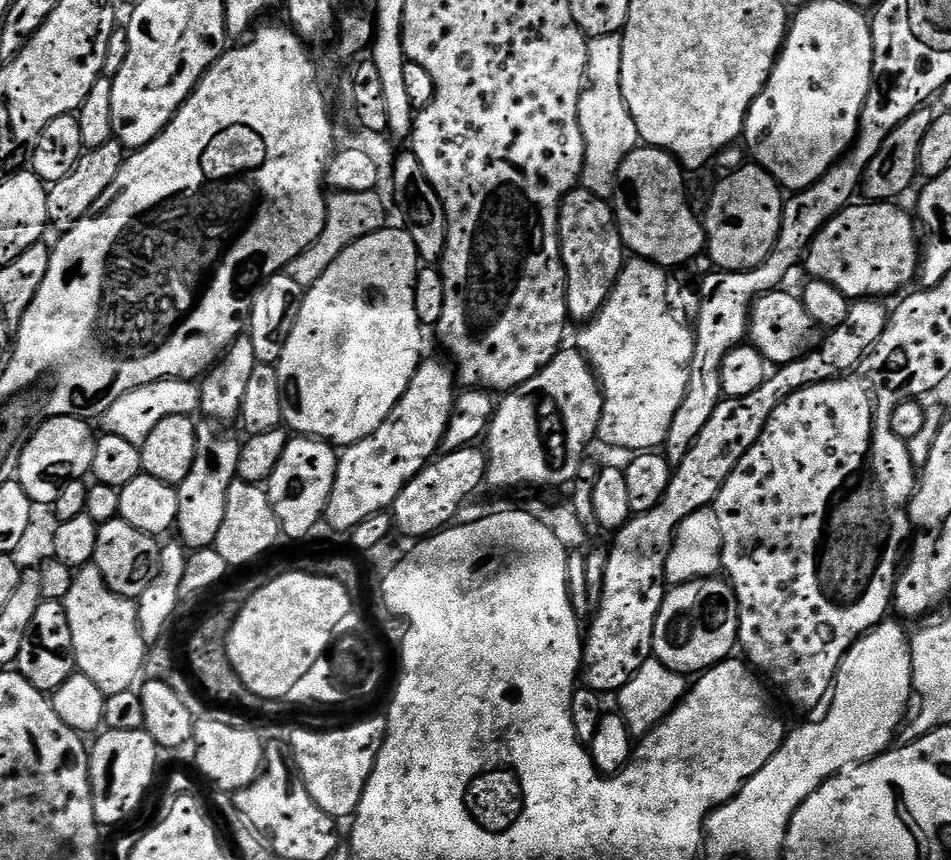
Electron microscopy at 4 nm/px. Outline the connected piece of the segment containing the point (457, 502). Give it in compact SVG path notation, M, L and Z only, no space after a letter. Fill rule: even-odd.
M469 446L437 455L425 464L392 503L390 511L395 527L415 538L427 538L449 527L457 519L456 511L463 506L464 499L474 495L480 484L482 488L487 474L488 457L483 447Z

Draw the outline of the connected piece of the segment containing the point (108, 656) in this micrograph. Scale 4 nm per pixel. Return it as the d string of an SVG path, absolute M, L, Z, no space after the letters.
M95 563L85 564L73 576L76 577L62 599L66 618L70 618L70 634L74 634L77 669L86 674L90 682L97 684L105 697L132 688L141 679L146 655L135 603L129 597L110 590Z

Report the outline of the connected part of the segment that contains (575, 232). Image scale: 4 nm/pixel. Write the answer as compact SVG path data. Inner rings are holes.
M580 186L560 204L560 257L568 289L566 302L573 321L587 322L600 312L626 263L626 249L616 225L613 205Z

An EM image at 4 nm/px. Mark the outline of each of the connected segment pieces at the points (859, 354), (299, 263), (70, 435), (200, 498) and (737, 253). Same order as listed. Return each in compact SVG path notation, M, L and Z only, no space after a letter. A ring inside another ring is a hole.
M861 298L852 304L842 326L831 329L818 346L789 364L779 365L754 394L746 398L721 399L718 410L710 414L710 422L702 426L702 434L690 446L686 458L675 465L670 486L658 506L628 517L621 528L615 529L612 548L607 549L606 578L602 582L602 598L595 605L592 625L582 636L584 654L580 657L583 687L601 694L619 693L630 678L650 659L654 642L654 626L658 610L662 610L666 581L666 558L672 549L676 530L690 514L703 512L715 501L726 478L738 466L742 454L758 442L770 414L790 394L799 388L821 384L845 376L872 351L888 325L890 308L883 299ZM824 340L824 341L823 341ZM596 612L596 617L595 616Z
M376 190L370 192L333 191L327 197L326 226L322 226L322 234L318 234L318 238L311 246L302 250L302 254L298 254L298 258L289 262L286 275L294 278L298 286L302 286L305 290L312 288L314 282L318 282L318 278L322 278L322 274L326 274L326 270L334 266L336 259L351 244L386 227L389 223L388 208L378 193L379 191Z
M50 416L41 423L44 425L36 433L33 431L25 439L18 479L33 505L55 505L60 488L66 481L78 480L91 473L97 433L92 432L91 426L84 420L87 419L80 416Z
M204 418L196 426L196 453L194 466L190 466L190 474L176 488L178 494L178 518L176 519L175 535L185 549L213 547L218 538L218 530L222 527L222 517L226 514L226 494L232 489L232 484L237 480L236 467L241 441L224 433L225 425L212 418Z
M748 162L745 168L732 172L712 192L708 200L708 209L703 210L702 219L705 231L708 234L706 256L713 260L715 267L720 270L735 270L737 268L753 268L763 262L774 250L776 239L782 226L784 213L785 193L776 179L766 169Z

